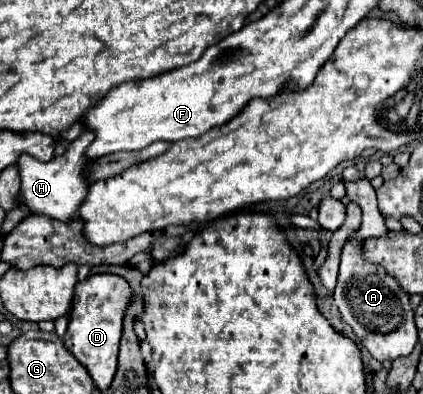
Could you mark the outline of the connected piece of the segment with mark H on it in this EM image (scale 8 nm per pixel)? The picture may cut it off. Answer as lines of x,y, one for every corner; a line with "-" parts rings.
87,129
69,145
69,149
61,157
53,157
47,163
31,159
31,157
19,159
19,173
21,173
19,207
25,207
31,215
45,215
61,223
71,223
79,215
79,209
85,203
87,191
91,187
89,167
93,159
89,159
85,151
93,139
95,139
95,131

